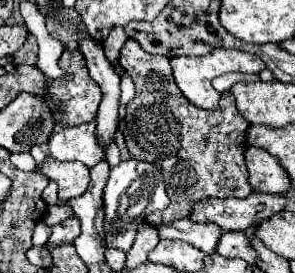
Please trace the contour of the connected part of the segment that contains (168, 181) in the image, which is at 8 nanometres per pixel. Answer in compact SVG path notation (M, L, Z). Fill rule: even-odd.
M128 39L120 51L118 63L124 71L132 77L136 87L136 97L126 107L126 125L124 125L124 141L128 147L130 157L154 163L162 171L162 179L166 185L166 193L170 197L170 205L164 211L156 211L150 215L152 225L170 223L188 215L192 205L204 197L248 197L252 187L246 179L246 163L244 163L244 149L246 149L246 129L248 121L238 113L234 97L224 93L216 111L204 111L192 107L188 99L178 91L178 85L172 77L170 59L160 55L148 55L134 39Z

